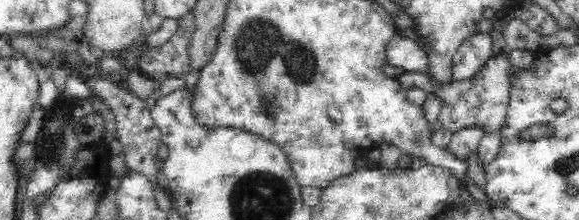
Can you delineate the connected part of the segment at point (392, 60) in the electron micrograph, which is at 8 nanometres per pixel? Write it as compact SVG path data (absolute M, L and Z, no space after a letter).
M395 25L395 35L389 40L386 49L386 63L401 67L405 72L419 72L428 77L428 59L423 46L419 40L397 34Z

